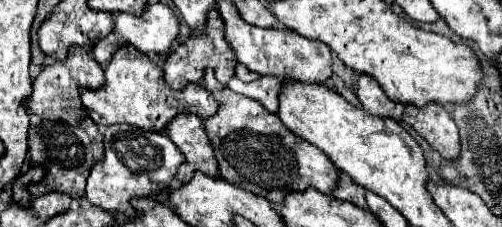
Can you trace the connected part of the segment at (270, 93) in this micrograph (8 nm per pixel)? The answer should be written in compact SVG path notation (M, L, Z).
M236 76L230 78L228 88L236 94L248 96L260 104L264 104L266 110L276 112L278 110L278 92L280 92L280 80L278 78L258 78L256 82L242 82Z

